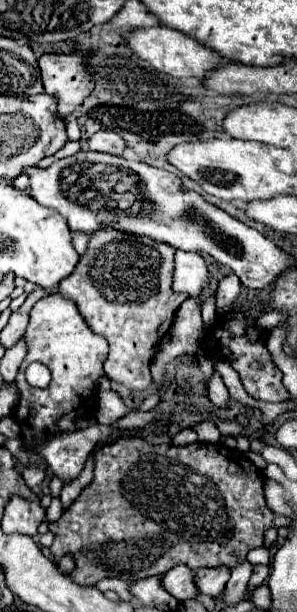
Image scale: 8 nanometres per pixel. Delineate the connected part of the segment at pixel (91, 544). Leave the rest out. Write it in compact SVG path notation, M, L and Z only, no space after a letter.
M129 436L101 446L95 452L91 484L81 490L59 522L49 524L57 534L51 552L55 560L67 554L67 550L75 556L77 568L71 572L71 578L77 584L91 586L101 578L135 582L149 576L161 576L175 564L185 564L191 570L233 568L247 560L249 550L263 546L263 532L275 520L275 514L265 502L263 476L243 452L207 442L189 446L153 446L139 436Z

